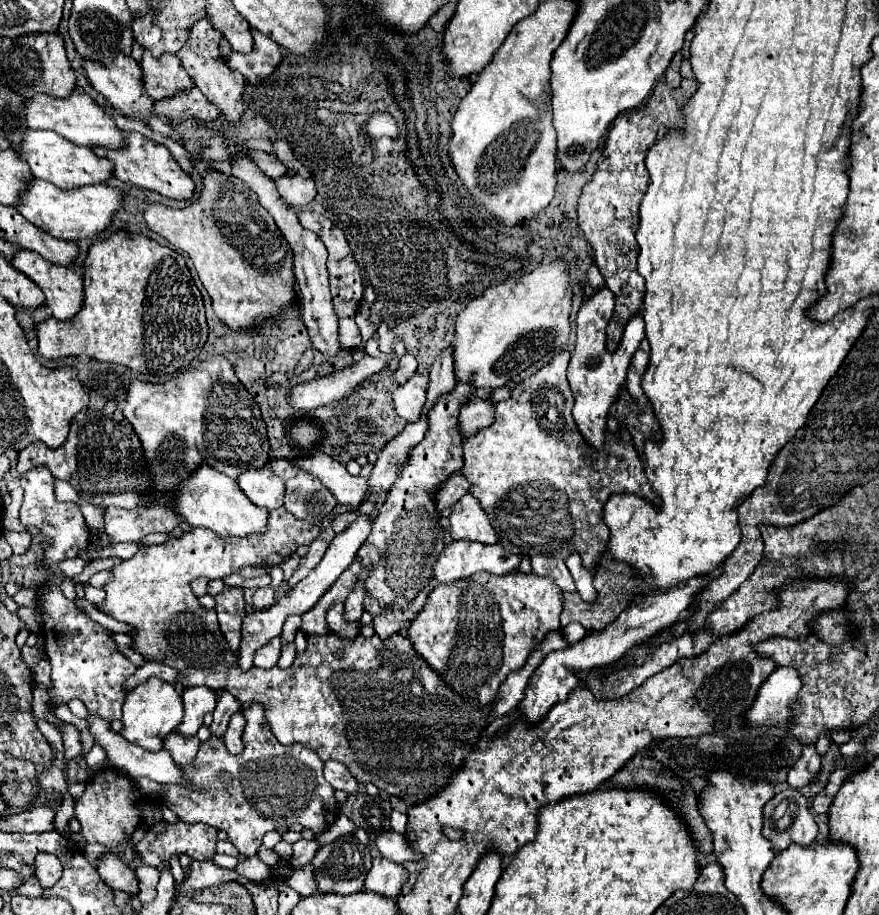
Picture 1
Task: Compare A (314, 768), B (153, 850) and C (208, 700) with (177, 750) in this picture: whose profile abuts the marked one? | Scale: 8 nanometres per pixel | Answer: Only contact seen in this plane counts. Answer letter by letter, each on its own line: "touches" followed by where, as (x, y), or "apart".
A: touches (194, 757)
B: apart
C: touches (184, 735)

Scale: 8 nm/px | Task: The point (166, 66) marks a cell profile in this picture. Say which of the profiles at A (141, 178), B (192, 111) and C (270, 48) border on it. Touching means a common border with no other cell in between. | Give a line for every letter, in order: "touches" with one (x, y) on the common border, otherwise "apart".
A: apart
B: touches (175, 95)
C: apart

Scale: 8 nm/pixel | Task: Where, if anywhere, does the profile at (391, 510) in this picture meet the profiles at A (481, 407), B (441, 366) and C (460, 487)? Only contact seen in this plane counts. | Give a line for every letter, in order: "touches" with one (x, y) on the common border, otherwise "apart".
A: touches (458, 419)
B: touches (442, 395)
C: touches (438, 487)

